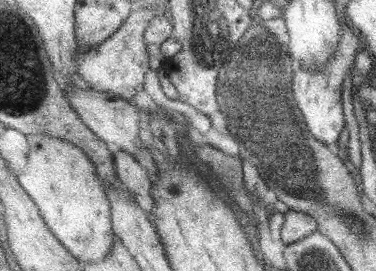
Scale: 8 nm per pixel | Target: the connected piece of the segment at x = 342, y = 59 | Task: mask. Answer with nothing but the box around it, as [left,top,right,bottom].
[294,28,359,146]

